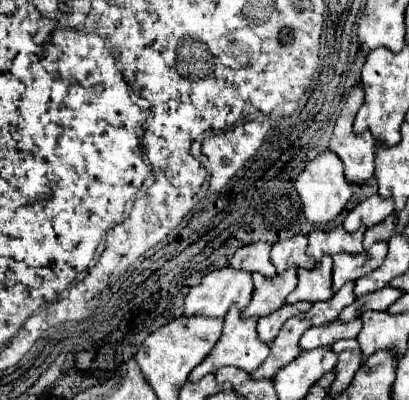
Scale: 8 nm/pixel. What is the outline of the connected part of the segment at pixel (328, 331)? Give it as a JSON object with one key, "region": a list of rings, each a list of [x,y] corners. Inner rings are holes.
{"region":[[[353,319],[349,323],[335,321],[333,325],[323,325],[323,327],[309,327],[301,341],[299,347],[301,351],[311,351],[315,347],[329,347],[339,339],[355,339],[357,333],[361,331],[361,319]]]}

